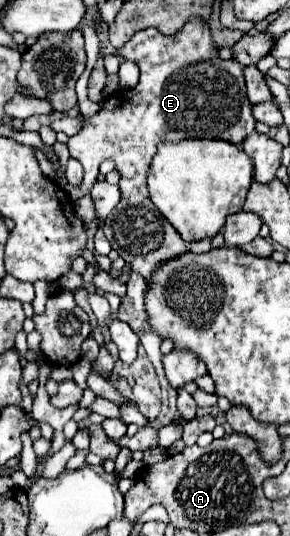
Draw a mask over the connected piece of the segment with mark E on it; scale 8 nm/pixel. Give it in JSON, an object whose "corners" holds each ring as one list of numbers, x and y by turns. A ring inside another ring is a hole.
{"corners":[[190,16,184,28,174,36,164,36,156,28,140,30,118,50,118,54,140,66,140,82,134,90,120,90,108,96,100,104,98,114,86,118,82,130,68,140,70,156,84,166,84,182,80,188,66,188,66,192,72,200,82,198,96,182,98,166,104,160,114,162,120,174,118,188,122,200,112,210,104,234,130,268,150,284,152,272,158,266,188,252,184,240,172,224,160,216,148,194,146,174,158,142,212,138,242,144,244,138,254,132,256,120,246,96,242,66,238,62,218,62,218,46,212,40,210,26,198,16]]}

